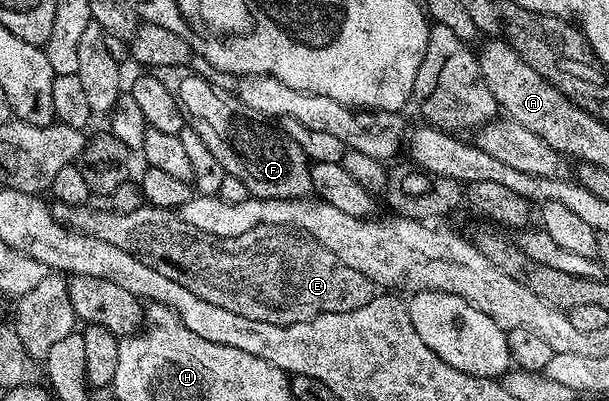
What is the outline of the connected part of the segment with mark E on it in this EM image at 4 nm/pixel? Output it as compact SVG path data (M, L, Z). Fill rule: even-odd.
M57 203L54 211L57 220L67 227L100 238L102 242L110 242L110 246L118 246L118 250L136 256L138 262L154 266L158 274L166 274L166 278L178 282L178 286L186 286L186 290L198 294L198 298L206 298L206 302L222 306L222 310L242 314L242 318L250 318L254 322L270 322L285 328L291 324L313 320L327 312L362 310L362 306L366 306L378 295L377 285L366 278L366 274L350 270L350 266L346 266L333 252L326 250L322 242L295 228L263 224L254 230L246 230L246 234L238 234L238 238L218 238L194 230L194 226L187 224L171 208L141 206L133 212L103 212L100 208L90 207L68 207Z

